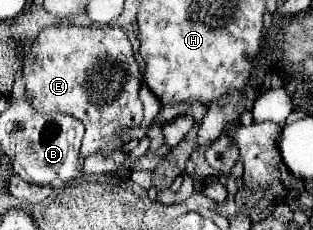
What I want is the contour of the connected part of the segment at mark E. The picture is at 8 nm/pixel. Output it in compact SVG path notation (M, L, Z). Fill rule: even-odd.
M52 25L38 33L36 41L30 47L30 53L24 59L24 79L26 93L34 109L38 111L60 111L76 117L84 123L84 155L112 151L112 141L116 131L124 127L138 127L142 123L142 101L138 99L140 89L140 69L134 61L132 45L124 29L116 25L102 27L78 27L78 25Z

